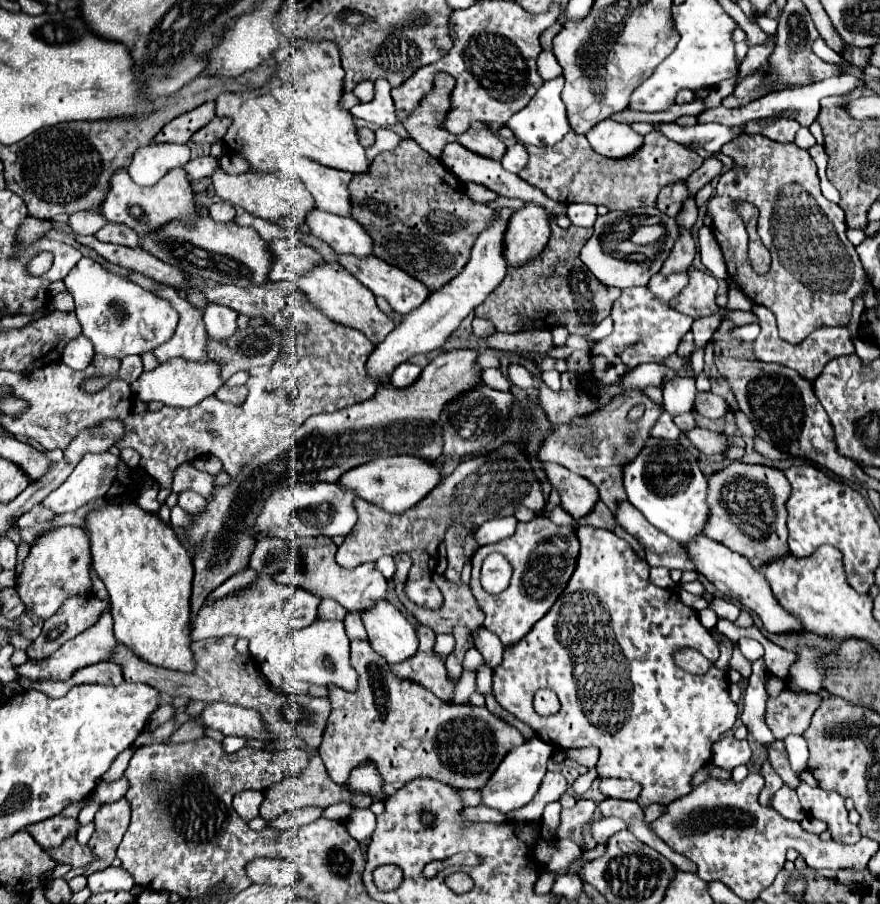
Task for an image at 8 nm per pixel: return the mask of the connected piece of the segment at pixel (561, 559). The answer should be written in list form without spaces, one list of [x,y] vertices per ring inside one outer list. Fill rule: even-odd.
[[[540,517],[528,523],[518,523],[518,529],[510,539],[502,539],[502,543],[490,543],[490,547],[480,547],[472,555],[470,587],[478,605],[486,613],[484,627],[498,635],[504,647],[518,643],[532,629],[532,625],[548,613],[558,595],[564,591],[570,575],[574,573],[576,557],[578,557],[576,527],[540,523]],[[490,553],[502,553],[514,569],[510,585],[498,595],[486,593],[484,587],[480,585],[480,567]]]

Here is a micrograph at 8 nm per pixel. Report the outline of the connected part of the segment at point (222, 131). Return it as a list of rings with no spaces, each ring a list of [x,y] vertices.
[[[214,117],[206,127],[202,127],[200,131],[196,131],[192,135],[192,141],[194,143],[216,143],[216,141],[224,139],[228,127],[230,127],[230,119]]]

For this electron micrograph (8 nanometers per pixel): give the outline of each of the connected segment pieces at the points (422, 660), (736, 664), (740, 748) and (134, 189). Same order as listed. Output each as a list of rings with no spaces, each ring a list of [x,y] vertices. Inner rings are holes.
[[[416,625],[416,631],[418,631],[418,641],[420,641],[418,651],[402,663],[388,663],[388,667],[400,679],[414,681],[414,683],[426,687],[428,691],[432,691],[438,699],[450,701],[454,683],[446,675],[444,661],[438,659],[432,651],[436,635],[426,625]]]
[[[738,643],[733,648],[732,653],[732,661],[730,661],[730,669],[736,669],[742,678],[748,679],[750,677],[750,667],[752,667],[752,663],[742,655],[742,651],[740,651],[740,647],[738,647]]]
[[[734,735],[718,739],[712,747],[712,761],[720,767],[734,769],[738,765],[746,765],[750,759],[750,747],[746,739],[736,739]]]
[[[180,167],[170,169],[156,185],[150,185],[150,187],[136,185],[130,179],[126,169],[118,169],[110,179],[110,187],[108,187],[108,193],[106,193],[100,209],[108,221],[124,223],[124,225],[132,227],[138,235],[142,235],[172,219],[188,221],[194,213],[194,201],[192,201],[190,181],[188,181],[184,169],[180,169]]]

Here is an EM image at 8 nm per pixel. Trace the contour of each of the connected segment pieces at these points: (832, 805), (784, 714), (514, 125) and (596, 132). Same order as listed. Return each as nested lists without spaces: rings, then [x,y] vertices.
[[[804,781],[798,785],[798,797],[802,809],[828,825],[832,839],[838,843],[854,843],[860,839],[860,829],[848,821],[848,811],[844,807],[844,797],[838,793],[826,793],[820,787],[810,787]]]
[[[786,687],[778,697],[768,699],[766,723],[776,739],[784,739],[790,734],[802,735],[818,705],[822,705],[820,695],[794,693]]]
[[[562,75],[544,81],[544,85],[536,91],[534,99],[530,99],[530,103],[514,113],[510,117],[510,121],[506,121],[506,127],[512,129],[512,133],[516,135],[516,139],[520,143],[524,143],[526,147],[536,145],[536,147],[552,147],[554,143],[560,143],[560,139],[570,131],[570,121],[566,119],[566,107],[562,103],[562,87],[564,87],[564,79]]]
[[[606,119],[598,123],[598,127],[592,127],[586,137],[596,153],[614,159],[634,153],[644,141],[644,137],[632,131],[628,123],[618,123],[612,119]]]

